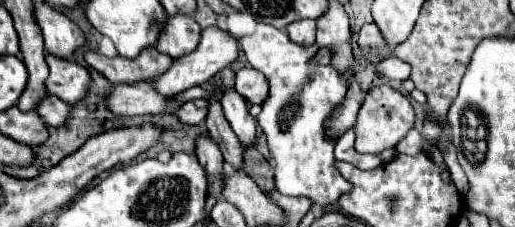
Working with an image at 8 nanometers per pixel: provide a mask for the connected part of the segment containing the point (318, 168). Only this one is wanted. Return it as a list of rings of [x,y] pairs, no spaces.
[[[259,23],[257,31],[249,37],[241,37],[239,43],[247,55],[247,61],[269,81],[269,95],[261,105],[257,125],[263,129],[275,161],[275,185],[279,193],[309,197],[321,207],[335,203],[345,191],[349,191],[349,181],[345,181],[333,167],[335,141],[325,137],[323,121],[345,97],[347,79],[333,65],[313,63],[313,57],[319,51],[317,45],[297,45],[289,41],[285,31],[265,23]]]

